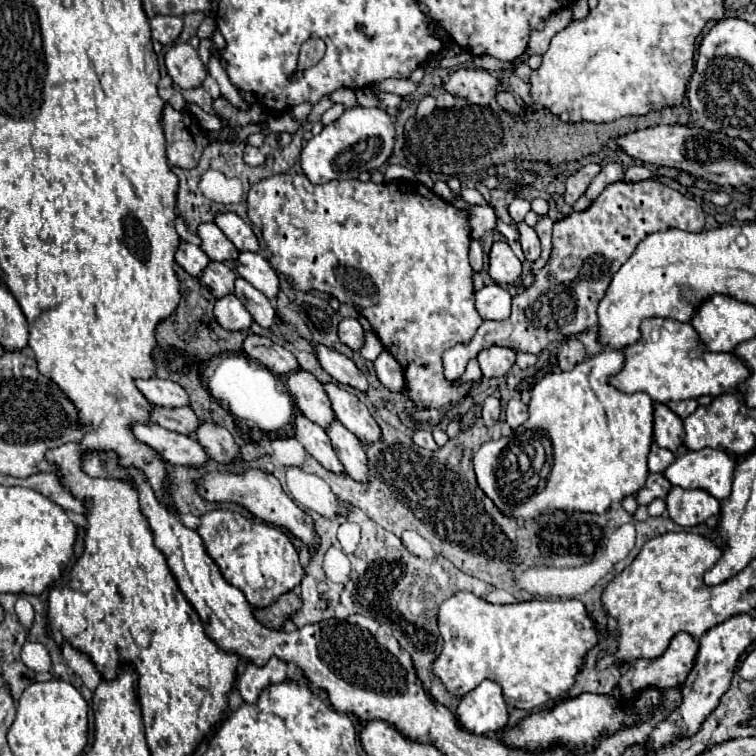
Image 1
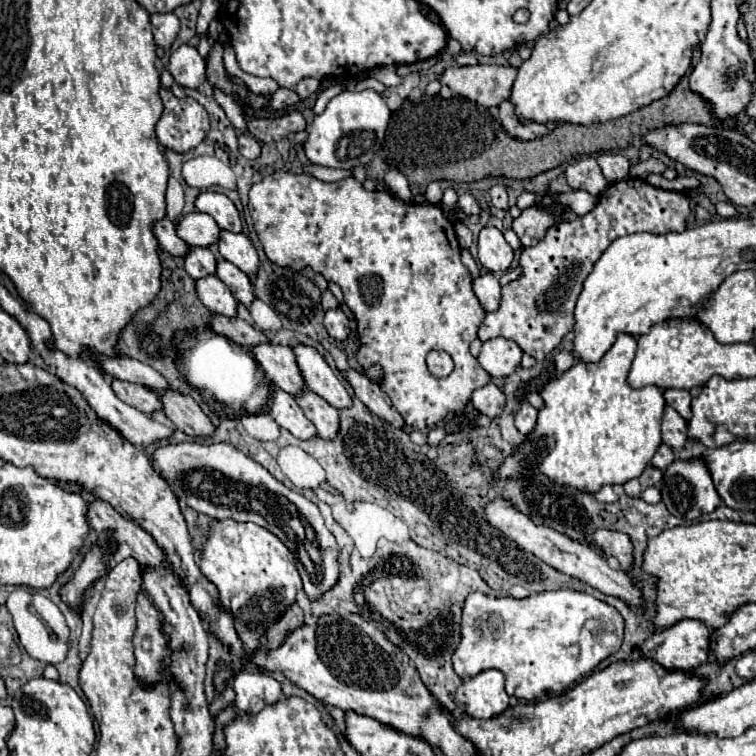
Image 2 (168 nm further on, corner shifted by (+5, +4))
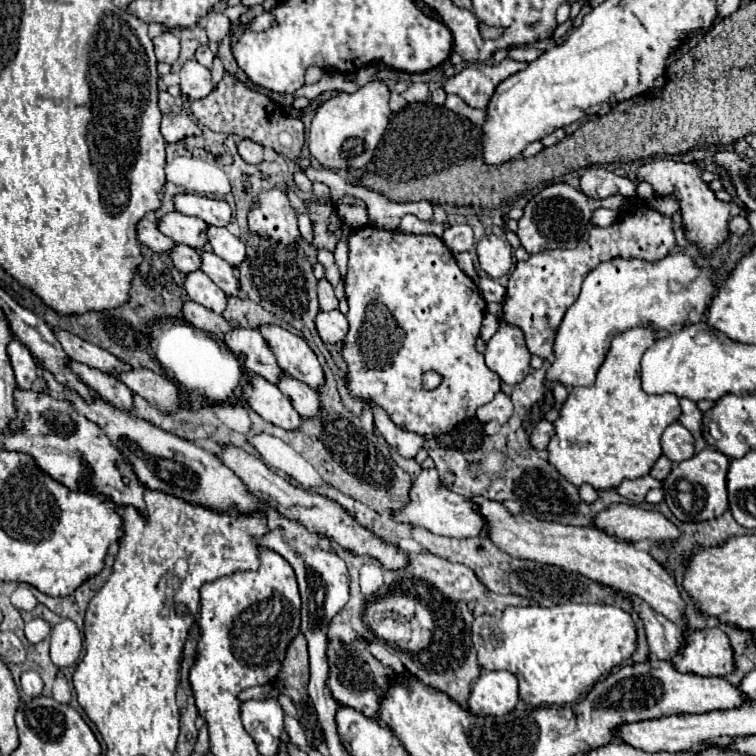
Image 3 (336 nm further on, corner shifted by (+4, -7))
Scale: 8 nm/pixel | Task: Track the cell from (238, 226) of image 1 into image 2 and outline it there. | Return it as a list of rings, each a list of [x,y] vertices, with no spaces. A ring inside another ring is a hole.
[[[215,191],[199,193],[195,199],[195,209],[211,215],[221,229],[227,229],[233,233],[239,233],[243,229],[233,201],[223,193],[215,193]]]

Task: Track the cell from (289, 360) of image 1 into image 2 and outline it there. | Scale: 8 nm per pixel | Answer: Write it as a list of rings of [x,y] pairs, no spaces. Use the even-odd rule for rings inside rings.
[[[211,313],[209,325],[215,333],[225,335],[227,339],[235,341],[237,345],[241,345],[245,349],[249,349],[257,343],[267,343],[269,341],[261,331],[257,331],[255,327],[251,327],[247,321],[243,321],[239,317],[223,317],[223,315]]]

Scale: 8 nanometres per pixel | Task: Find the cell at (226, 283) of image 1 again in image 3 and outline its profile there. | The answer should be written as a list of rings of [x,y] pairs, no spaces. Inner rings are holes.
[[[182,244],[174,246],[174,250],[170,252],[170,256],[172,256],[172,262],[174,262],[174,266],[176,266],[180,272],[184,272],[184,274],[196,272],[196,270],[202,266],[198,250],[194,250],[194,248],[188,248],[188,246],[182,246]]]

